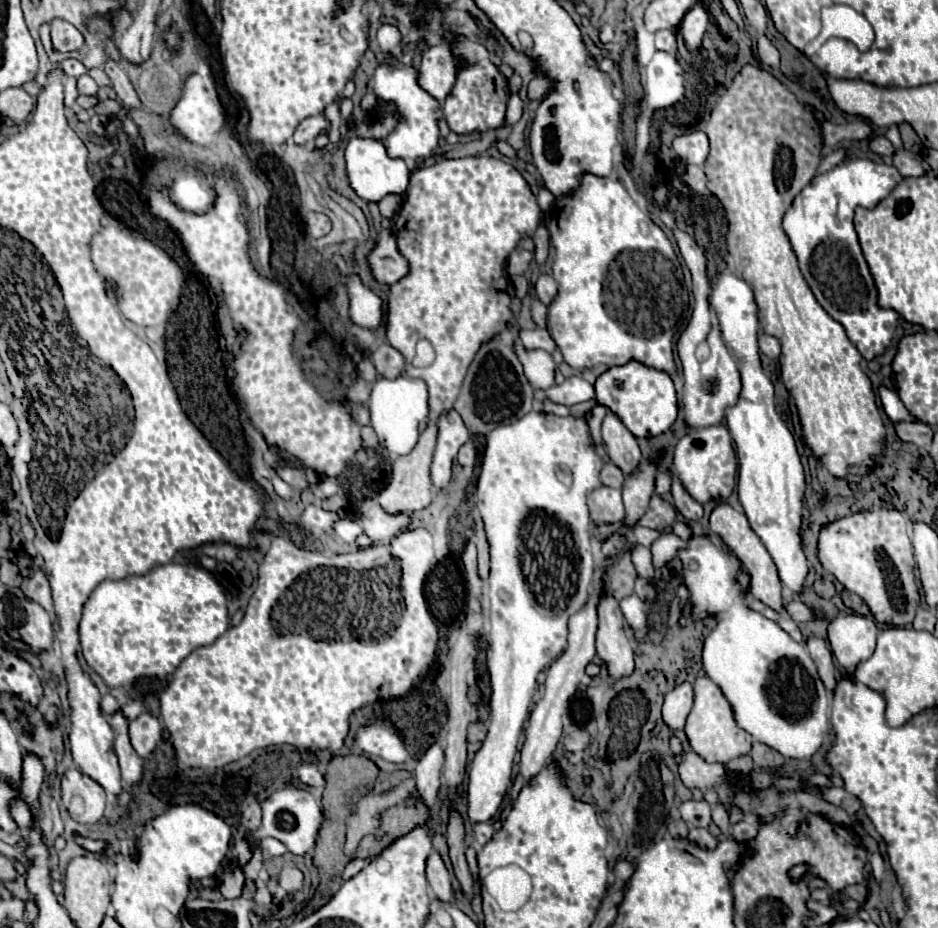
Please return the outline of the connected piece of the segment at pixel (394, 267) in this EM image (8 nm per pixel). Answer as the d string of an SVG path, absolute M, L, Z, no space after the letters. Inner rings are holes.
M382 230L378 234L376 246L368 252L370 272L376 282L380 284L394 284L404 274L408 274L408 262L396 248L396 238L390 230Z

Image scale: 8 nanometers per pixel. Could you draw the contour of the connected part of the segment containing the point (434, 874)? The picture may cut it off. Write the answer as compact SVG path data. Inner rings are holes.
M436 850L426 860L426 880L428 880L432 894L436 898L440 898L444 902L454 902L448 870L446 870L446 866L444 866L444 862Z

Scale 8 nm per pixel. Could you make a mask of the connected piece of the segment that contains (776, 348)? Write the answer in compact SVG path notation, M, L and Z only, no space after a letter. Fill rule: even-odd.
M760 334L758 336L758 348L760 348L760 352L764 352L772 360L776 360L780 356L780 342L770 334Z

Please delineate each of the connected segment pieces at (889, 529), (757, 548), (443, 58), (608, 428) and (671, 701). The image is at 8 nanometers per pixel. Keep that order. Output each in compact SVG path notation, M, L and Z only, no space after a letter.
M898 510L862 512L824 526L818 540L818 558L844 588L856 592L868 604L876 622L890 626L912 624L920 606L920 594L914 576L908 520Z
M718 504L712 510L712 514L710 514L710 530L722 538L722 542L728 546L728 550L732 550L740 558L742 566L750 572L750 576L752 576L750 592L758 600L762 600L766 606L770 606L772 610L780 612L782 610L782 586L780 586L780 578L778 578L776 566L772 562L772 556L768 554L766 546L752 532L746 516L742 512L738 512L738 510L734 510L730 504Z
M446 42L436 44L422 54L418 68L418 86L436 100L444 100L456 82L456 72L458 60L452 56L450 46Z
M610 412L604 418L602 424L602 438L606 444L606 452L610 456L610 460L628 476L632 474L640 460L642 460L642 452L638 446L636 436L616 418L614 412Z
M684 682L680 686L676 686L674 690L670 690L664 696L664 704L662 704L662 720L666 722L666 726L670 730L682 730L686 716L692 710L692 702L694 702L694 694L692 694L692 684Z

